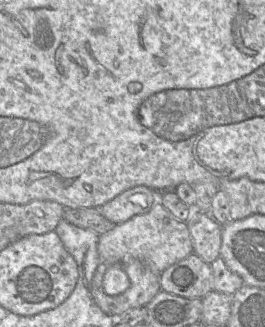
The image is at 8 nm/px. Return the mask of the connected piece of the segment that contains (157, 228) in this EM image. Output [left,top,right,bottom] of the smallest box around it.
[97,201,193,296]

